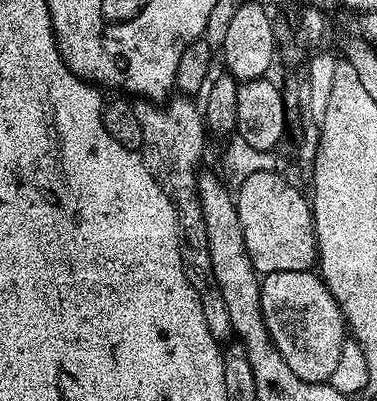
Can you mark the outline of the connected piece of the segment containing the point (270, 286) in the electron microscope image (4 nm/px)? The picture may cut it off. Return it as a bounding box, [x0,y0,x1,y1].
[259,270,345,383]

